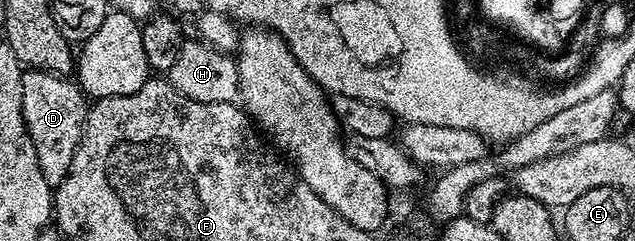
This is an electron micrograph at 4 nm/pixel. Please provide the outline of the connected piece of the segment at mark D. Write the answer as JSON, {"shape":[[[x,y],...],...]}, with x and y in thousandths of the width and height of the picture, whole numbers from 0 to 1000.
{"shape":[[[41,290],[35,303],[35,469],[44,556],[50,573],[50,606],[57,606],[57,672],[63,689],[63,722],[80,772],[88,772],[107,722],[113,689],[117,631],[129,585],[129,539],[135,510],[139,415],[128,365],[115,328],[90,299],[71,290]]]}

